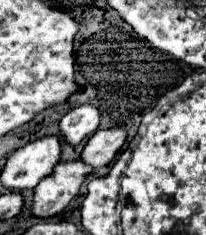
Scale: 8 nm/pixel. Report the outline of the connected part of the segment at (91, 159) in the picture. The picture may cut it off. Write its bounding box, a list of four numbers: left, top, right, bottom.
[81,127,125,171]

